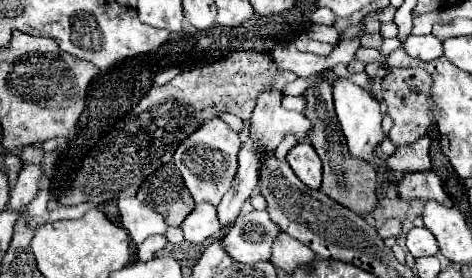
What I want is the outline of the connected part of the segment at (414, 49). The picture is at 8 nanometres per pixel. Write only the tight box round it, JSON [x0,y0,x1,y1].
[403,34,443,60]

